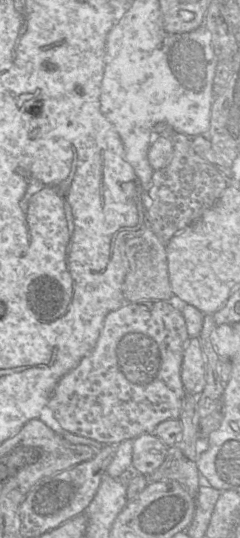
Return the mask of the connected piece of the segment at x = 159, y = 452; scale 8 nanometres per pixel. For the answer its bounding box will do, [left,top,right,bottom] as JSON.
[132,433,168,476]

